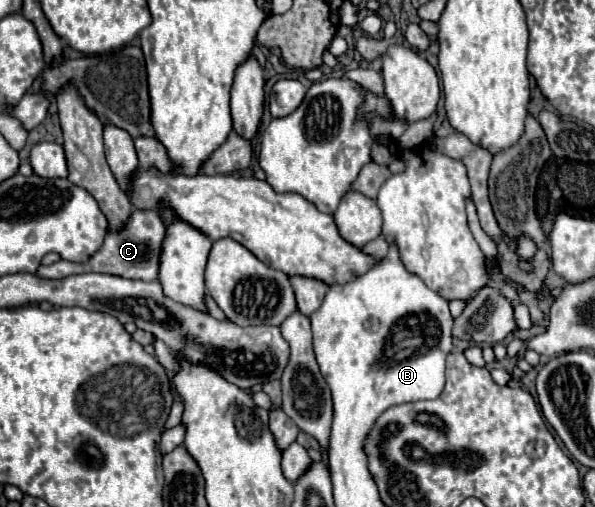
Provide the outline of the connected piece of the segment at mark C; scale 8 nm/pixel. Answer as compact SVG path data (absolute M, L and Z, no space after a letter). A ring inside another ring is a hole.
M133 210L131 216L123 222L119 230L109 230L103 246L89 258L85 264L75 264L67 260L59 260L51 266L39 266L37 276L39 278L65 278L71 274L83 274L83 272L103 272L103 274L115 274L121 278L131 278L131 280L157 280L159 274L159 256L161 256L161 242L165 238L167 226L159 218L157 212L143 212L143 210Z

